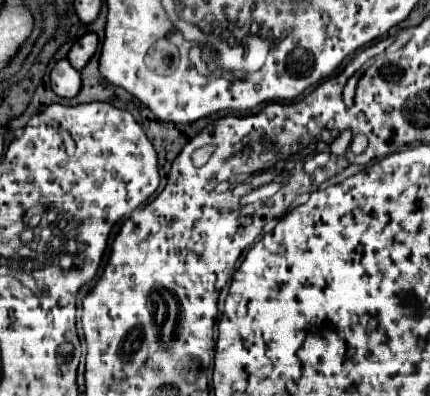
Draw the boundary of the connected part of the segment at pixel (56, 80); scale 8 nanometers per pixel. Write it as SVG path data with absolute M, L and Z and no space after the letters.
M60 60L54 66L54 70L50 74L50 82L52 82L52 90L62 98L78 96L80 86L82 86L80 72L68 60Z

